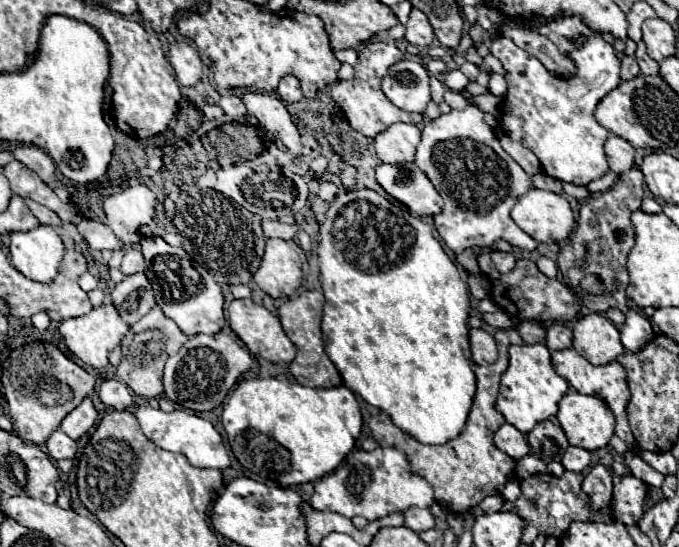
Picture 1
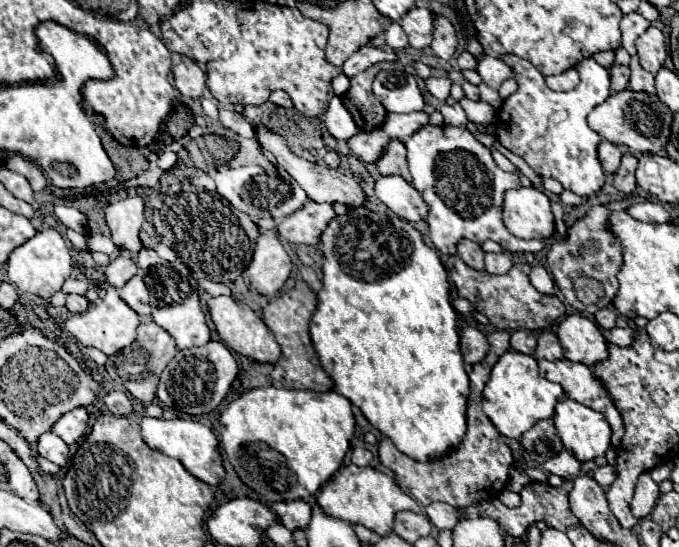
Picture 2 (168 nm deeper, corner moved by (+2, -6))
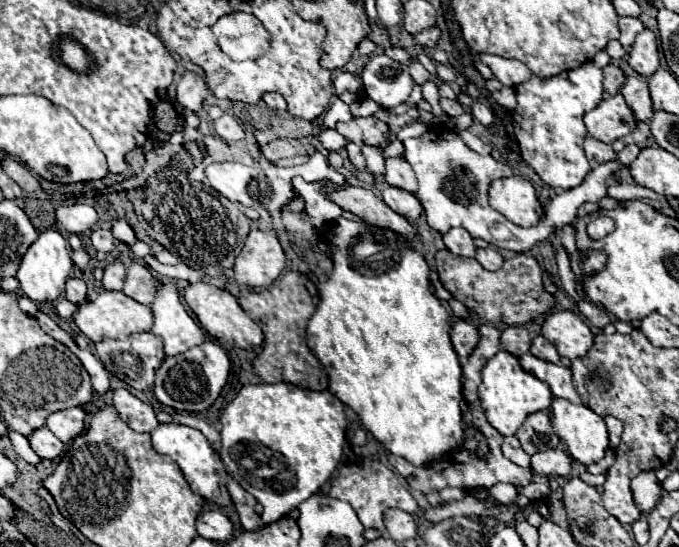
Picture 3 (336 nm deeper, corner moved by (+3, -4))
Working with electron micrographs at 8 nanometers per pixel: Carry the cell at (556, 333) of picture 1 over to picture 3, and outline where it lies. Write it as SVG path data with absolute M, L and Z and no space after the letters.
M541 334L533 340L533 344L531 344L531 354L537 356L537 358L541 358L541 360L553 362L553 364L557 364L557 362L561 360L561 356L557 354L557 348L555 348L549 340L545 340Z

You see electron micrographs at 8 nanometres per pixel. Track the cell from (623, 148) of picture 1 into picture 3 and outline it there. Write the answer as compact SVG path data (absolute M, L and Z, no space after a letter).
M591 136L585 138L585 154L587 154L587 158L589 158L589 162L593 166L607 164L607 162L617 158L617 154L613 152L613 148L609 144L605 144L605 142L597 140L597 138L591 138Z

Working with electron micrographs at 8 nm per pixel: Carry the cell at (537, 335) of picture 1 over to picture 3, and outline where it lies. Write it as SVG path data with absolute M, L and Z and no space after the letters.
M507 326L501 334L501 348L511 352L513 356L523 356L529 352L531 338L523 326Z

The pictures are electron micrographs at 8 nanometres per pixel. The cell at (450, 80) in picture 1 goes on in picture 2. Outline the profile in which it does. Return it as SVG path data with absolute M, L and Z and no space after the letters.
M430 76L430 78L426 78L424 80L424 84L426 84L426 90L434 96L434 98L438 98L440 102L444 102L446 98L448 98L448 94L450 94L450 86L452 86L452 82L446 78L446 76Z

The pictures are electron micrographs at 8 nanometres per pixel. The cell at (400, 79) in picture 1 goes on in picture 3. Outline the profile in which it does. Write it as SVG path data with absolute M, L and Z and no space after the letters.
M371 56L361 72L365 94L383 108L395 108L405 102L413 88L409 68L389 56Z

